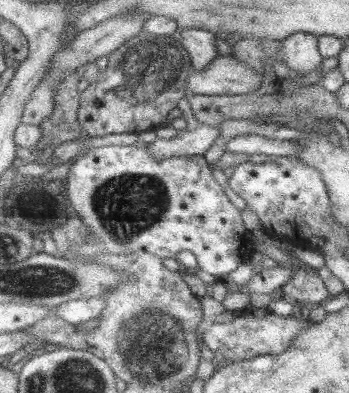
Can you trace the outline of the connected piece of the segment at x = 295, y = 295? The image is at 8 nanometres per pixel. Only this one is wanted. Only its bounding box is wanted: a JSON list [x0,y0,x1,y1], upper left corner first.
[282,268,333,305]

